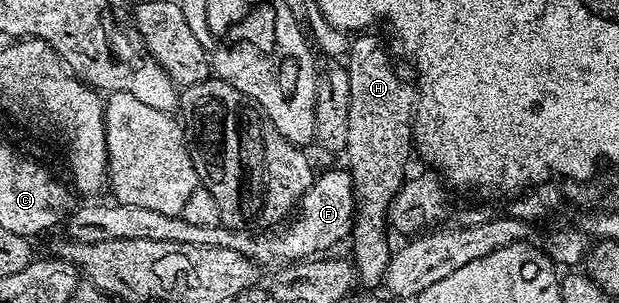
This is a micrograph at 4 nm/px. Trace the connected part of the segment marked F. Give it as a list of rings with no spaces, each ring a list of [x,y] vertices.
[[[344,168],[329,169],[322,177],[320,174],[314,180],[313,186],[301,196],[301,204],[297,206],[295,216],[288,224],[273,232],[258,233],[227,229],[222,224],[215,227],[195,227],[194,224],[187,223],[180,215],[172,217],[163,215],[160,211],[151,211],[148,207],[112,204],[85,205],[82,209],[80,206],[68,218],[68,236],[79,241],[157,239],[170,240],[174,243],[210,244],[211,247],[225,247],[232,251],[239,251],[258,263],[265,263],[265,261],[296,263],[304,259],[316,258],[332,250],[329,249],[332,245],[339,244],[344,237],[346,240],[352,234],[355,190],[353,177],[348,171]]]

